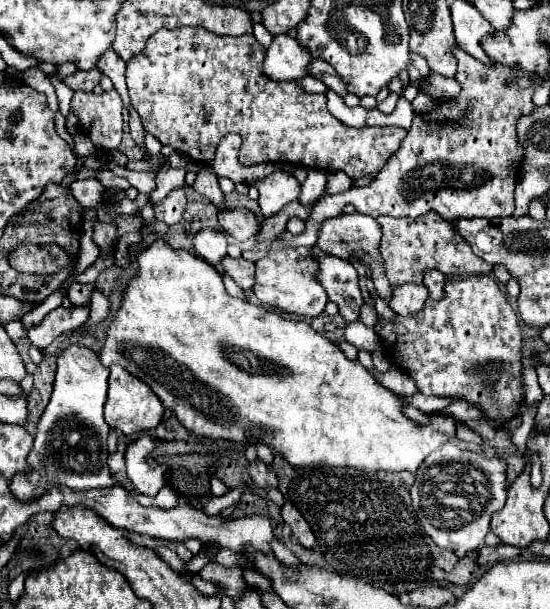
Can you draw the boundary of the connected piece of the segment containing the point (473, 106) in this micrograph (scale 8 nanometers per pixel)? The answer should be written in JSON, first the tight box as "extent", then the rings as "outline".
{"extent":[272,47,534,251],"outline":[[[450,47],[458,61],[454,79],[460,83],[460,95],[452,97],[452,103],[440,105],[430,113],[414,117],[412,127],[402,141],[400,149],[390,157],[388,165],[366,187],[352,187],[338,195],[324,195],[312,207],[312,215],[306,221],[302,235],[282,233],[282,241],[272,251],[282,247],[314,245],[318,225],[324,219],[342,213],[342,207],[352,203],[358,213],[380,217],[420,217],[430,211],[438,213],[448,223],[456,217],[508,217],[514,211],[514,187],[518,169],[524,157],[524,149],[516,137],[516,121],[524,113],[534,109],[534,87],[518,89],[510,83],[512,71],[504,65],[488,67],[470,57],[462,47]]]}

